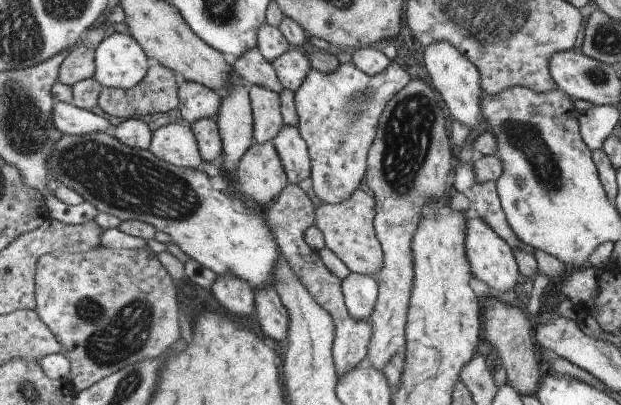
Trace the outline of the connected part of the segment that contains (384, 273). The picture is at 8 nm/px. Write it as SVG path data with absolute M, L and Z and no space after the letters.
M421 78L410 80L405 87L401 87L399 91L397 91L396 95L393 95L387 103L385 103L385 108L381 111L378 125L375 131L375 136L373 137L373 142L368 150L368 155L366 156L366 173L365 173L365 185L367 189L371 191L371 197L375 201L375 213L374 219L372 220L372 225L374 228L374 233L377 241L379 241L379 246L382 250L382 263L381 269L376 273L376 301L375 307L373 307L373 311L371 311L370 319L367 322L366 328L371 331L371 335L369 335L369 343L367 343L367 352L366 355L368 361L373 367L373 369L377 369L377 371L382 371L382 369L391 361L391 357L395 357L395 353L401 352L404 349L405 345L405 325L406 325L406 317L407 311L409 307L409 297L410 290L413 280L413 263L411 259L411 247L409 247L409 243L411 243L411 237L413 237L413 231L415 231L417 225L417 217L421 215L421 205L425 205L425 203L429 203L429 199L441 199L443 195L448 195L450 192L450 181L452 175L452 167L451 167L451 152L453 150L450 148L449 137L447 137L447 130L449 127L449 118L445 113L445 109L441 104L440 97L437 95L436 91L429 85L428 82L423 82Z

